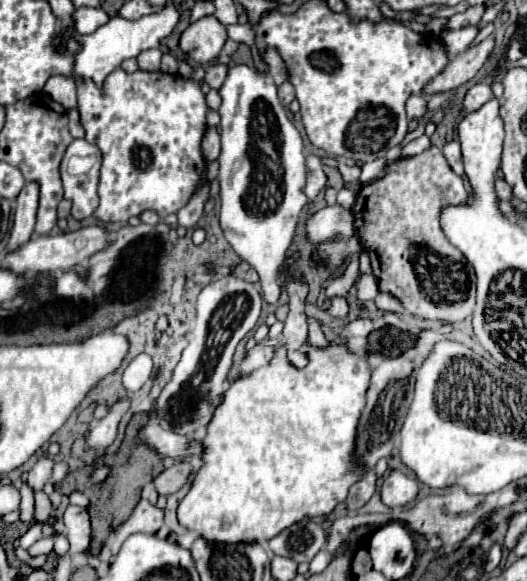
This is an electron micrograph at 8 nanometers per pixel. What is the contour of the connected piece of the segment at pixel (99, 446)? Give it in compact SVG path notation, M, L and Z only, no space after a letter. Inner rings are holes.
M123 399L123 401L117 401L111 411L107 413L105 419L97 421L89 435L87 435L87 447L89 449L95 449L97 453L103 453L113 441L115 441L115 435L117 435L117 423L121 419L121 415L127 411L129 407L129 399Z

